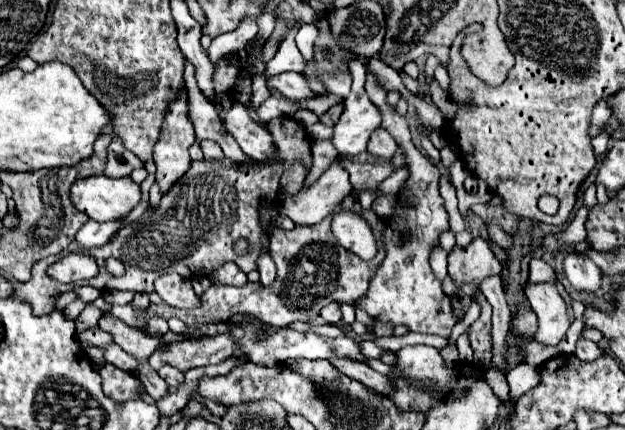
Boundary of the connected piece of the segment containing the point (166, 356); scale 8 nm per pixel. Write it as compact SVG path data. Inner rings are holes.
M214 336L204 340L182 340L172 342L166 348L156 350L150 356L152 368L160 368L162 364L170 364L178 368L182 374L186 374L192 368L206 366L206 364L220 364L226 358L230 358L238 346L228 336Z

